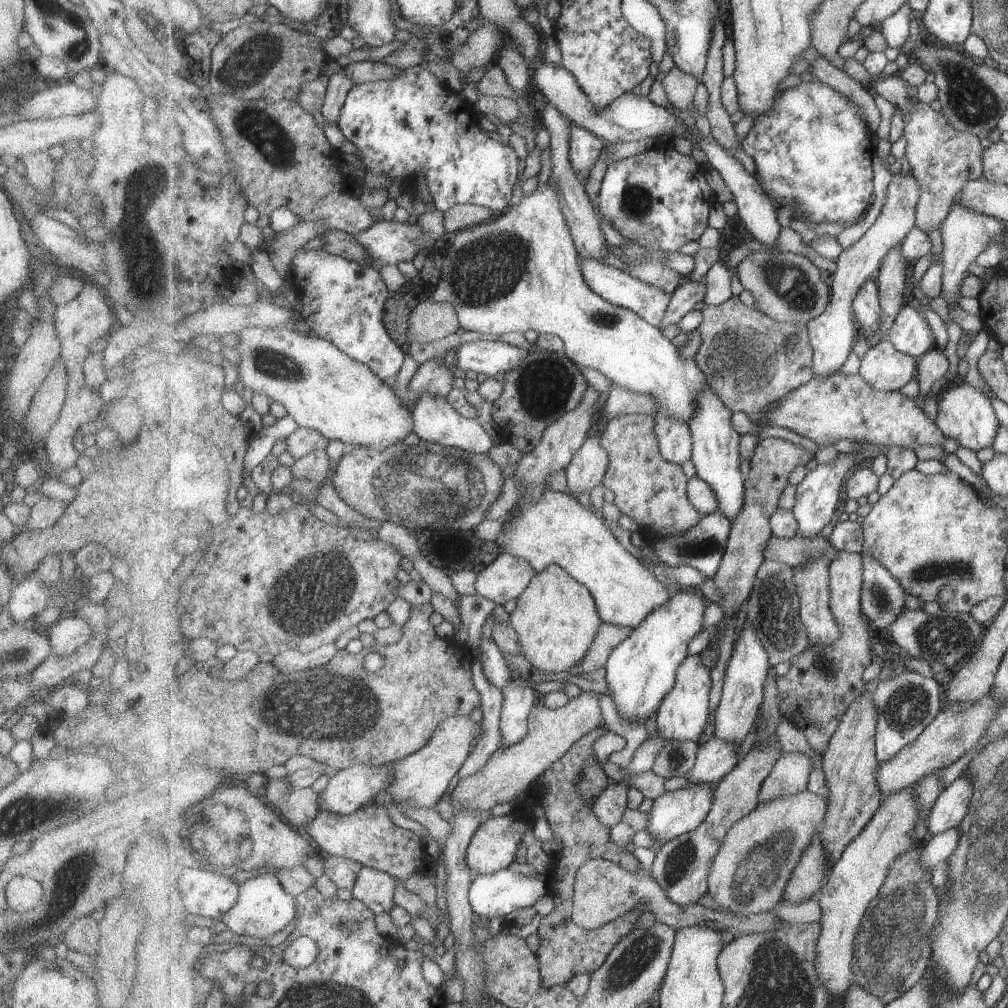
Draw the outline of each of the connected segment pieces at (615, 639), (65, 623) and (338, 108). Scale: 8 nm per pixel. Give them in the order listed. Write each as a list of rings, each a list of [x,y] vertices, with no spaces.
[[[604,622],[587,656],[579,664],[582,672],[595,672],[599,668],[605,668],[614,648],[625,642],[633,634],[634,630],[631,627]]]
[[[65,616],[57,619],[46,630],[47,640],[51,649],[50,654],[64,657],[85,645],[90,638],[90,626],[76,616]]]
[[[343,68],[330,76],[328,91],[321,110],[325,120],[329,121],[330,125],[337,124],[348,94],[355,85],[357,84],[354,78],[350,77]]]

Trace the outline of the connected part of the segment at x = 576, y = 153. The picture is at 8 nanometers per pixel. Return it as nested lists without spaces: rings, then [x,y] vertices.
[[[573,125],[570,130],[570,159],[579,176],[585,180],[609,143],[586,128]]]

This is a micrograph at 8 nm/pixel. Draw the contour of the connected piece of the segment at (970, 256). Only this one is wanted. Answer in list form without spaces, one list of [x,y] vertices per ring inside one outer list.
[[[955,203],[946,221],[940,226],[942,239],[944,242],[944,277],[942,292],[947,301],[948,308],[957,305],[957,299],[961,294],[963,281],[966,279],[965,272],[969,266],[976,262],[975,258],[991,244],[1000,242],[1003,234],[1003,221],[998,218],[981,214],[971,207],[966,207],[961,203]]]

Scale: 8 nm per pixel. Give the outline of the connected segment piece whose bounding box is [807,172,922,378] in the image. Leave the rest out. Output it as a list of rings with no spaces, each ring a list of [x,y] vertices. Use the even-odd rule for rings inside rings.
[[[895,173],[887,191],[887,198],[877,222],[865,233],[865,236],[853,246],[844,249],[836,260],[837,270],[831,276],[831,296],[827,310],[807,324],[810,330],[810,343],[814,348],[814,373],[816,377],[827,378],[839,372],[839,368],[851,356],[856,342],[859,325],[855,322],[853,301],[859,289],[873,279],[880,270],[884,258],[898,246],[902,246],[906,236],[916,227],[916,208],[922,195],[921,183],[913,174]]]

